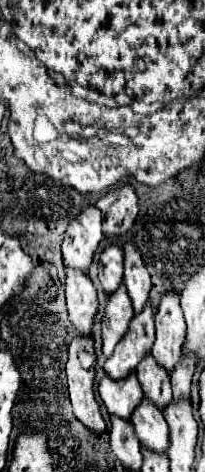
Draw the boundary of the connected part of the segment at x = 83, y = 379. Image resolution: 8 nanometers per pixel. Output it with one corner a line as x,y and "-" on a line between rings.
76,335
68,345
68,363
66,363
66,379
70,401
74,407
74,415
94,433
102,433
106,423
100,415
100,405
94,395
94,367
84,367
78,359
80,349
94,353
92,337

